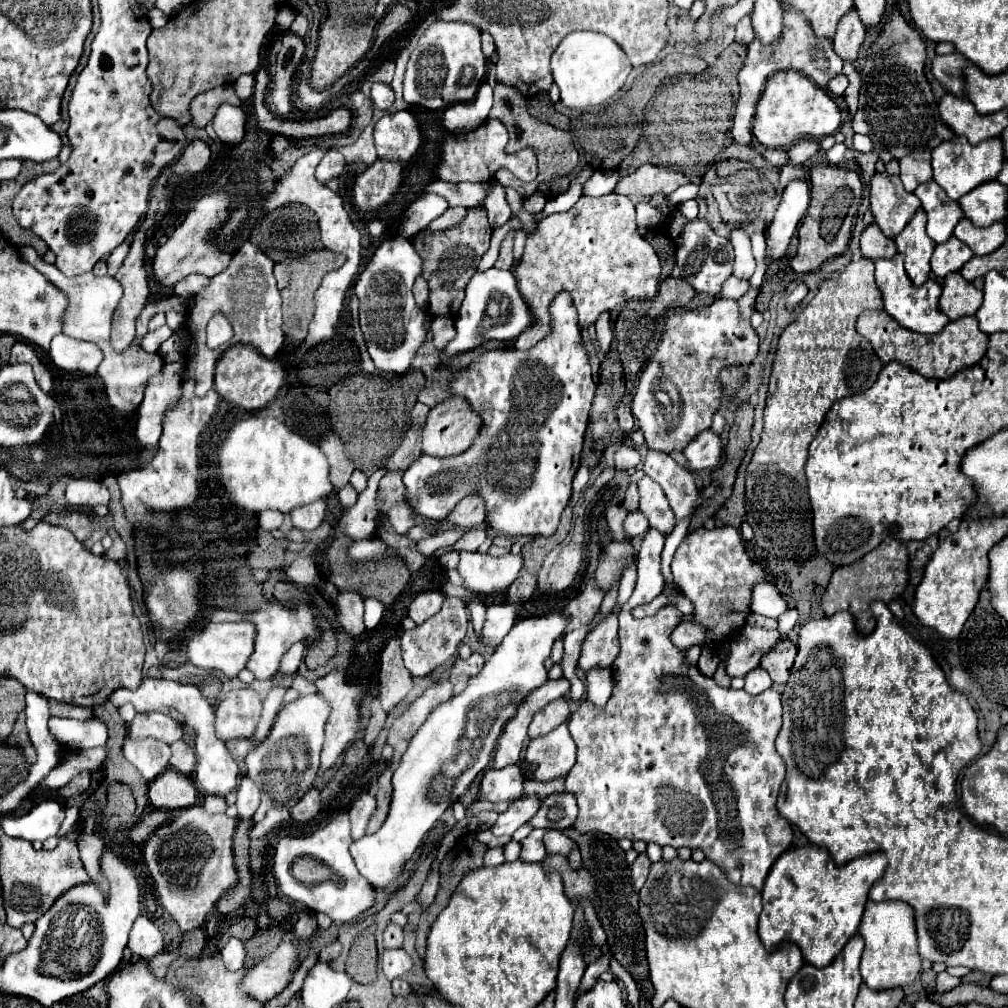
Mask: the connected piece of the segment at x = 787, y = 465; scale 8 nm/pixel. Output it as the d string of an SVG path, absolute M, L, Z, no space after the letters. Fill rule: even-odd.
M866 257L852 261L844 271L828 277L820 285L816 297L800 313L800 317L794 323L790 323L778 339L764 409L764 431L746 469L746 521L754 529L756 545L762 547L768 553L768 557L806 559L814 553L812 515L804 477L808 445L814 439L818 427L822 425L830 405L834 405L834 401L842 397L854 395L856 389L858 393L870 389L880 369L884 367L884 363L876 357L870 341L856 331L856 319L864 309L882 309L882 295L874 283L874 263Z

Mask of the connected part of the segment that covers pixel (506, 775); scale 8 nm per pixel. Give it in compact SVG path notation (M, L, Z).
M510 765L504 769L488 769L480 789L478 789L478 801L490 801L500 803L508 799L518 799L522 795L522 767Z

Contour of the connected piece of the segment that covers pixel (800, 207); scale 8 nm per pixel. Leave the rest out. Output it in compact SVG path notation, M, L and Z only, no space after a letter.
M792 179L782 195L776 209L776 215L766 229L766 255L764 265L770 269L780 257L784 257L790 237L796 231L800 219L806 215L810 203L810 187L804 179Z

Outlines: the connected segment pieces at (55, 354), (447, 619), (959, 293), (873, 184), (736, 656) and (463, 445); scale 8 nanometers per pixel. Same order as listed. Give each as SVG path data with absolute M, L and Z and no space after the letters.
M56 335L50 343L50 357L56 367L64 371L80 371L80 373L96 373L102 351L98 345L72 339L68 335Z
M448 597L444 601L442 609L434 617L424 621L420 627L414 627L414 629L402 633L402 657L404 657L406 669L414 677L424 677L424 675L432 673L434 669L444 665L456 653L460 641L466 635L466 629L468 629L468 615L466 615L464 603L460 599Z
M960 273L946 275L942 289L944 291L940 297L940 309L948 315L950 321L964 315L976 315L982 305L982 291L966 281Z
M886 171L874 173L870 181L870 211L884 235L896 237L918 207L920 199L914 193L904 191L898 175Z
M746 625L738 637L734 637L734 647L730 649L728 657L724 659L726 675L728 677L744 677L750 669L758 667L760 657L776 645L780 639L778 631L766 631L760 627Z
M454 397L430 409L422 429L422 451L434 457L452 457L466 451L482 419L464 403Z

